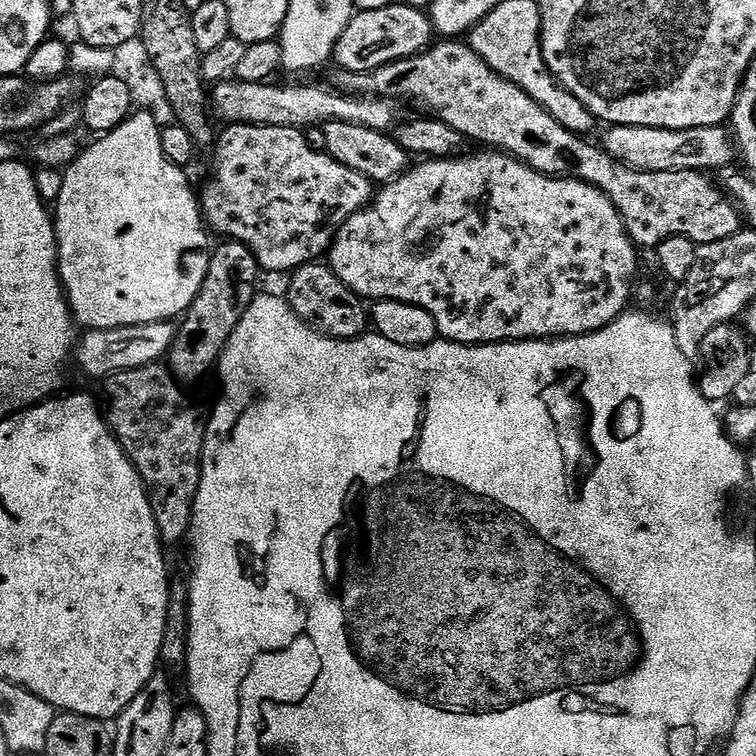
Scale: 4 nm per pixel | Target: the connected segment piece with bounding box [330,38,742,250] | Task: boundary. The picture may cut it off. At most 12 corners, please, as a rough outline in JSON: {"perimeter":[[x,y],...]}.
{"perimeter":[[452,38],[331,87],[393,102],[614,202],[641,249],[742,228],[704,172],[643,172]]}

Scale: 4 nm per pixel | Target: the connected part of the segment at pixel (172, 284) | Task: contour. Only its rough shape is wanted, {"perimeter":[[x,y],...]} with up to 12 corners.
{"perimeter":[[133,111],[63,173],[60,286],[85,329],[183,317],[197,193]]}

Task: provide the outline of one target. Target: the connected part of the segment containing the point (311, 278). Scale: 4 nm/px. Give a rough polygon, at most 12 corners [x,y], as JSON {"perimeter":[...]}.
{"perimeter":[[327,263],[291,273],[294,314],[335,340],[369,331],[369,305]]}

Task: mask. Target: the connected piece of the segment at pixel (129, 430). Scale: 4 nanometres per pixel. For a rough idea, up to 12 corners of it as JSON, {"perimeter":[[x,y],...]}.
{"perimeter":[[160,362],[103,384],[168,546],[187,541],[205,417]]}

